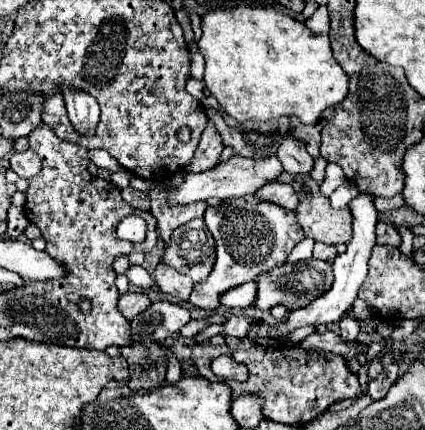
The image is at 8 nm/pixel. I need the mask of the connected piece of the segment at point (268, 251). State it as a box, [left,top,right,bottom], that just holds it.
[190,194,304,310]

